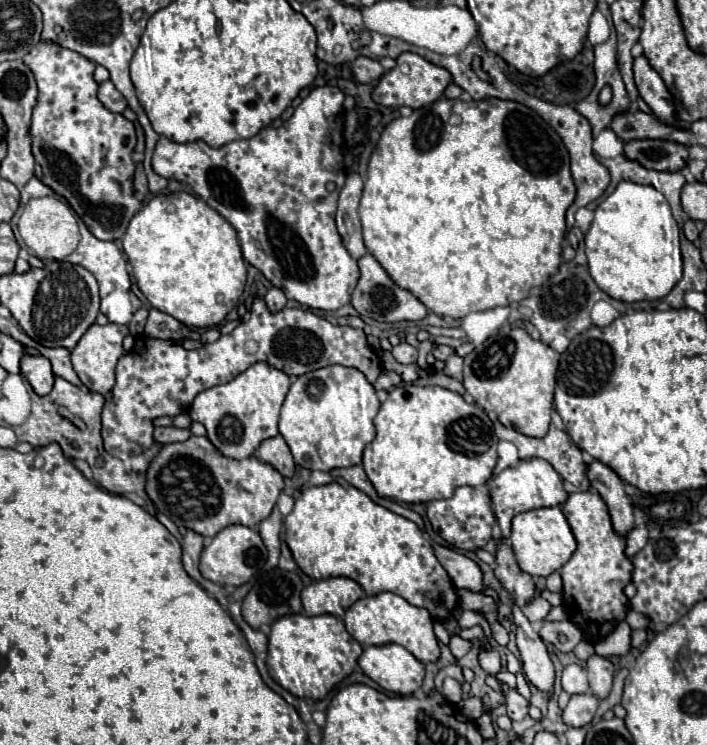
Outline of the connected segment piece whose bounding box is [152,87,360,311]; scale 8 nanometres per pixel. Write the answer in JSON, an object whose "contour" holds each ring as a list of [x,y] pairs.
{"contour":[[[314,87],[296,107],[294,115],[278,129],[264,127],[250,139],[232,141],[218,149],[204,141],[176,143],[168,137],[160,137],[152,157],[152,167],[158,175],[188,183],[196,195],[236,229],[244,259],[258,267],[274,287],[282,289],[288,299],[322,311],[334,311],[350,303],[350,295],[360,277],[356,259],[344,249],[334,223],[338,193],[346,181],[342,157],[342,103],[344,93],[338,87]]]}

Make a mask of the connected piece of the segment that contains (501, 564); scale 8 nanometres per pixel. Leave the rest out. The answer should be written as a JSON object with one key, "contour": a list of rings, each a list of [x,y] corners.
{"contour":[[[498,541],[498,553],[496,553],[496,577],[502,581],[504,589],[514,595],[518,605],[528,605],[528,601],[536,595],[536,583],[534,577],[528,573],[522,573],[518,567],[512,547],[506,541]]]}

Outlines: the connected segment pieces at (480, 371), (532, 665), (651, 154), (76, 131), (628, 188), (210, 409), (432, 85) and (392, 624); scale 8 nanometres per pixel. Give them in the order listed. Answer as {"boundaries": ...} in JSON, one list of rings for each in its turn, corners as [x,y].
{"boundaries":[[[[502,327],[494,337],[486,343],[478,345],[472,353],[464,357],[464,387],[476,399],[480,407],[486,411],[494,411],[502,425],[514,427],[516,431],[528,437],[544,437],[550,427],[550,413],[554,409],[554,385],[556,385],[556,369],[560,355],[544,341],[532,339],[520,327]]],[[[512,605],[512,621],[518,627],[516,643],[522,653],[524,675],[528,677],[530,683],[534,683],[542,693],[548,695],[554,685],[554,667],[546,651],[546,645],[518,605]]],[[[656,139],[628,141],[624,145],[624,155],[656,171],[680,171],[682,167],[686,167],[686,161],[690,157],[684,145]]],[[[40,41],[26,57],[24,63],[32,69],[38,85],[38,99],[32,109],[32,155],[42,167],[42,183],[48,185],[56,195],[64,197],[76,215],[86,223],[90,233],[104,241],[118,241],[130,219],[142,209],[140,201],[134,197],[134,161],[132,151],[136,147],[134,123],[104,109],[98,99],[98,83],[94,81],[96,63],[80,57],[80,53],[64,49],[54,41]]],[[[620,181],[614,193],[610,193],[596,209],[594,221],[584,235],[588,269],[596,285],[618,301],[654,301],[666,297],[672,287],[682,279],[682,257],[680,257],[680,229],[672,217],[670,205],[660,191],[652,185],[640,185],[634,181]]],[[[256,361],[256,365],[250,365],[228,383],[198,393],[192,403],[190,417],[206,427],[208,439],[216,449],[232,459],[244,459],[254,455],[260,441],[278,435],[278,415],[288,389],[290,377],[284,371],[264,361]]],[[[402,53],[398,57],[398,63],[408,63],[410,65],[410,75],[404,75],[398,67],[386,71],[378,81],[376,81],[376,89],[372,89],[372,99],[378,105],[384,107],[402,107],[408,105],[412,109],[424,107],[434,103],[438,97],[442,97],[444,89],[448,87],[448,83],[452,81],[450,73],[444,67],[438,67],[434,63],[428,63],[424,57],[416,55],[416,53]]],[[[382,591],[378,595],[360,597],[354,605],[350,605],[346,609],[344,625],[346,625],[346,631],[364,647],[398,643],[398,645],[406,647],[422,663],[436,661],[440,657],[438,641],[436,641],[436,635],[434,635],[434,629],[432,629],[434,627],[432,615],[422,607],[410,605],[406,599],[402,599],[396,593]]]]}

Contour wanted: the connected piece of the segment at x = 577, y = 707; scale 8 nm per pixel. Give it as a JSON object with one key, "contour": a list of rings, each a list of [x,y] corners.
{"contour":[[[592,693],[572,695],[564,709],[564,723],[568,727],[584,727],[592,721],[596,709],[598,709],[598,697],[594,697]]]}

